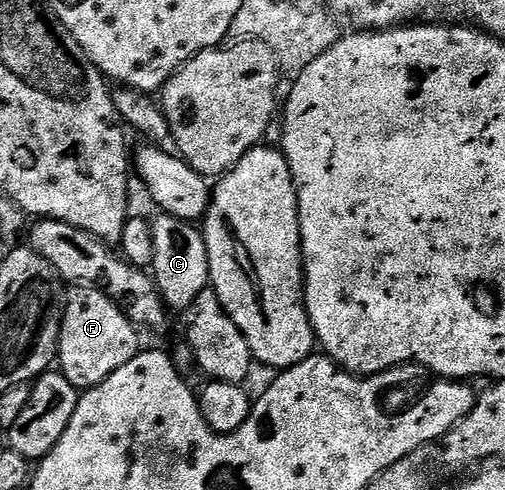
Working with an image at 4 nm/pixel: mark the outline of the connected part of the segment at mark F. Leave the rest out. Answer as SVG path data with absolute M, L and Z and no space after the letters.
M74 285L69 288L62 308L56 363L72 386L85 389L100 385L100 381L116 373L120 365L128 365L128 361L138 355L138 331L130 324L125 313L115 300L103 291L97 291L95 287Z

